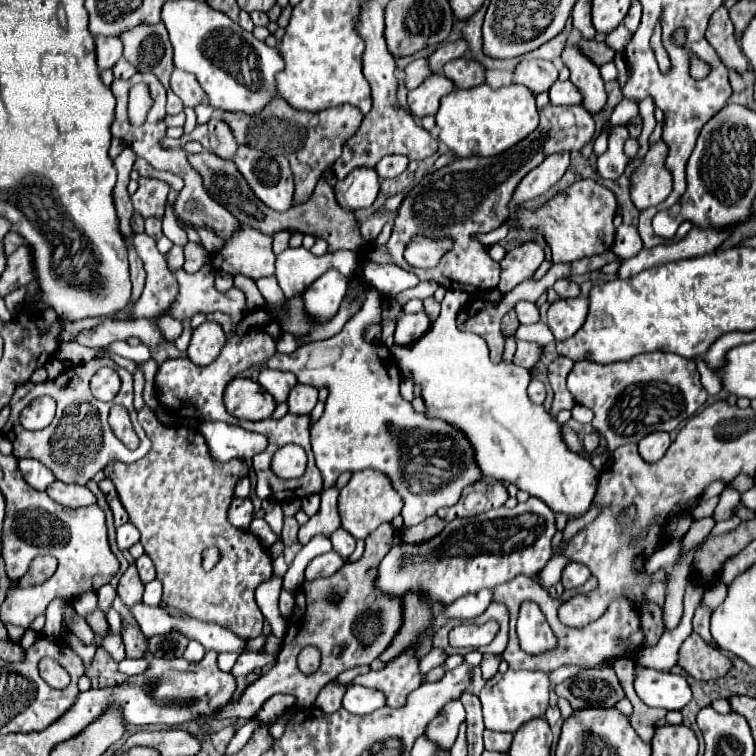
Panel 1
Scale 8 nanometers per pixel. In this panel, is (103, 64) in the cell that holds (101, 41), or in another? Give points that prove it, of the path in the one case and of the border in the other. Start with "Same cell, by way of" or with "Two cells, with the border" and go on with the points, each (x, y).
Same cell, by way of (103, 53)

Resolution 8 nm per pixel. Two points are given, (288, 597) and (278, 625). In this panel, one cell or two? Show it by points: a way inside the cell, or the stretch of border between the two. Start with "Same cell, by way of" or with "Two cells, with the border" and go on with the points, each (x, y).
Two cells, with the border (283, 587), (282, 591), (280, 592), (279, 607), (282, 616), (284, 616), (284, 618), (287, 619)

